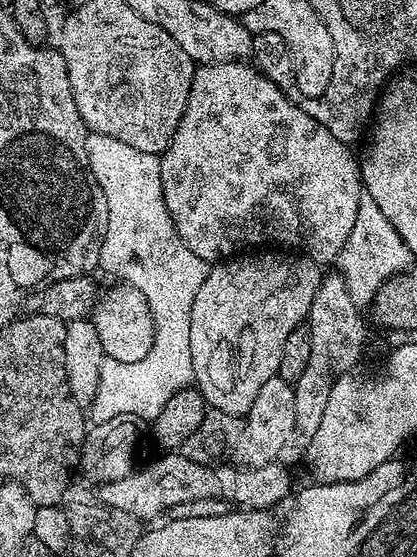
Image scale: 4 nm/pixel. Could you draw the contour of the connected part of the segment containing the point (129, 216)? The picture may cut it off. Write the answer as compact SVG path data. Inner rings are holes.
M96 132L89 134L88 148L90 173L104 191L108 203L101 268L110 273L123 273L129 284L143 292L154 322L154 341L144 355L114 363L110 373L103 372L92 405L95 410L100 405L160 405L164 408L174 393L194 381L190 312L196 291L200 291L206 278L208 265L185 245L170 217L161 189L159 154L136 151L136 147L120 143L120 139Z

